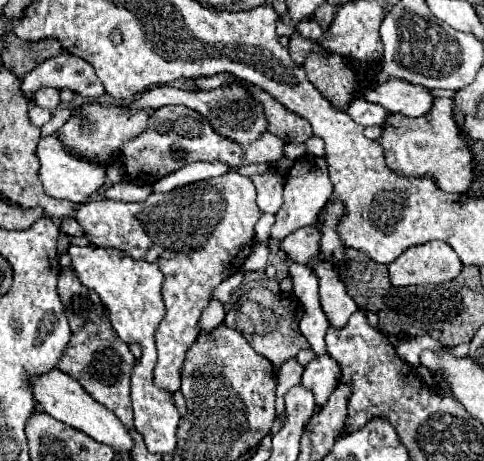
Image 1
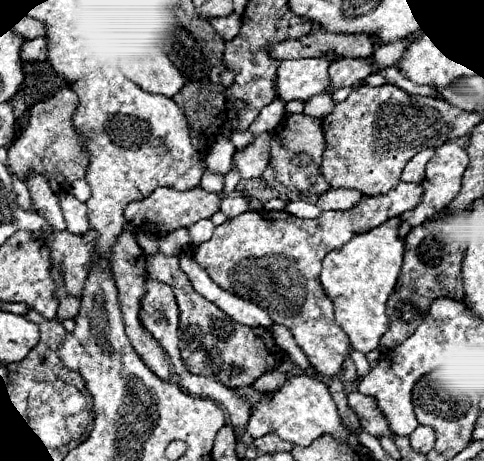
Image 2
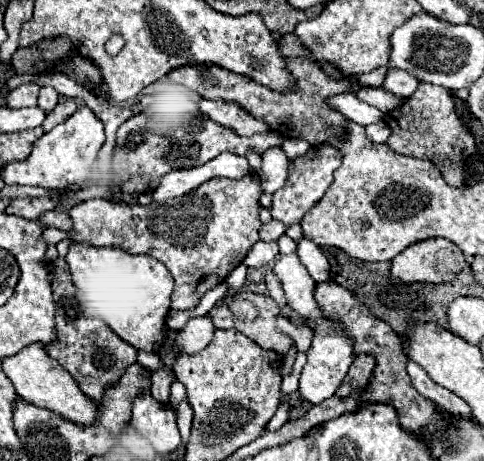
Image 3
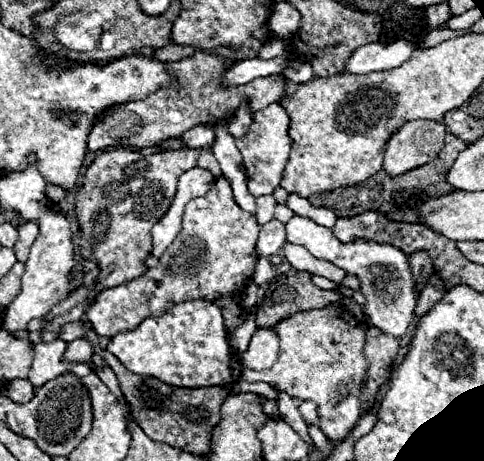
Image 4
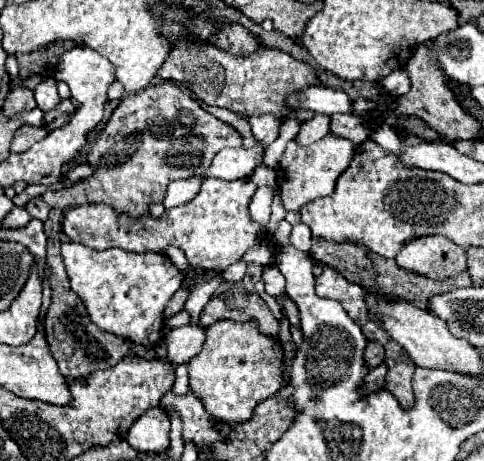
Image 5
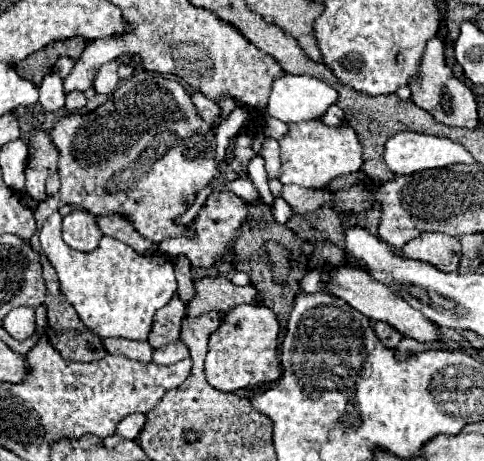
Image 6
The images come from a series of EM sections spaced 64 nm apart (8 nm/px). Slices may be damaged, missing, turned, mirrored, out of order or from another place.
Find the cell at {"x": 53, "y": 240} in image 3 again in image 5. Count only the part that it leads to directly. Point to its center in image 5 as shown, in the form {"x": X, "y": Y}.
{"x": 33, "y": 237}

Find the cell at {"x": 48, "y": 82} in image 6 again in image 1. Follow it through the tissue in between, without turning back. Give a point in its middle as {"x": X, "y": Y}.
{"x": 46, "y": 98}

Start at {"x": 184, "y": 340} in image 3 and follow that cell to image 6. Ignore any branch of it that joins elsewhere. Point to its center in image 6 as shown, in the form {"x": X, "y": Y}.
{"x": 170, "y": 354}

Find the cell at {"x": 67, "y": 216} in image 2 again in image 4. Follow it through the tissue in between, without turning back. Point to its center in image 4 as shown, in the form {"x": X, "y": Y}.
{"x": 245, "y": 72}

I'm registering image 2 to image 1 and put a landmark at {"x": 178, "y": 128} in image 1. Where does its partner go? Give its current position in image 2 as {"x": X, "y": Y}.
{"x": 204, "y": 345}

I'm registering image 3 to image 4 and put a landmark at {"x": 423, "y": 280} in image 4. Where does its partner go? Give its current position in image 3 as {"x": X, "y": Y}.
{"x": 362, "y": 375}

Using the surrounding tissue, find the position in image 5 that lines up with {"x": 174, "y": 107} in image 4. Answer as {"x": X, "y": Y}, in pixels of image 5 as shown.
{"x": 257, "y": 90}

